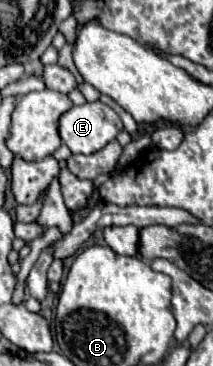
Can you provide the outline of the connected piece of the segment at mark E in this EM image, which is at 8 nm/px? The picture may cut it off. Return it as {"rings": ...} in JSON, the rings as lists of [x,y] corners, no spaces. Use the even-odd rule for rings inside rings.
{"rings":[[[100,100],[72,106],[60,118],[60,138],[72,154],[94,154],[112,142],[120,130],[120,116]]]}

